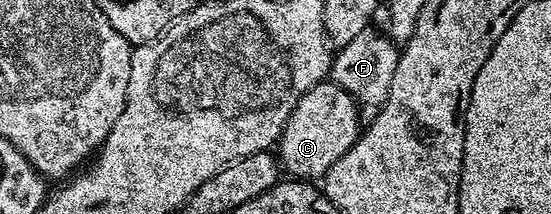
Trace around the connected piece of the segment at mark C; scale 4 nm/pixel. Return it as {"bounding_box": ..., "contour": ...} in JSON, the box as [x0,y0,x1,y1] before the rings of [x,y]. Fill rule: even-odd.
{"bounding_box":[278,80,362,180],"contour":[[[325,80],[314,84],[310,92],[298,100],[290,112],[280,134],[278,143],[278,161],[285,171],[288,170],[296,180],[320,180],[325,172],[346,152],[360,137],[362,123],[360,107],[338,84]]]}

